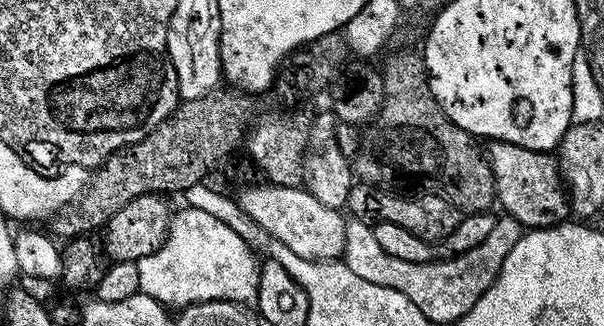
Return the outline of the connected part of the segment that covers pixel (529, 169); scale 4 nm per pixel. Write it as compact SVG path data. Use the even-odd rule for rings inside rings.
M493 142L487 148L487 159L492 165L495 181L495 192L501 195L501 204L506 208L508 215L518 220L523 226L556 225L564 221L567 200L557 193L558 185L548 177L547 170L543 169L538 159L541 153L521 149L512 142ZM503 143L503 144L499 144ZM497 186L497 188L496 188ZM536 220L538 220L536 222Z

